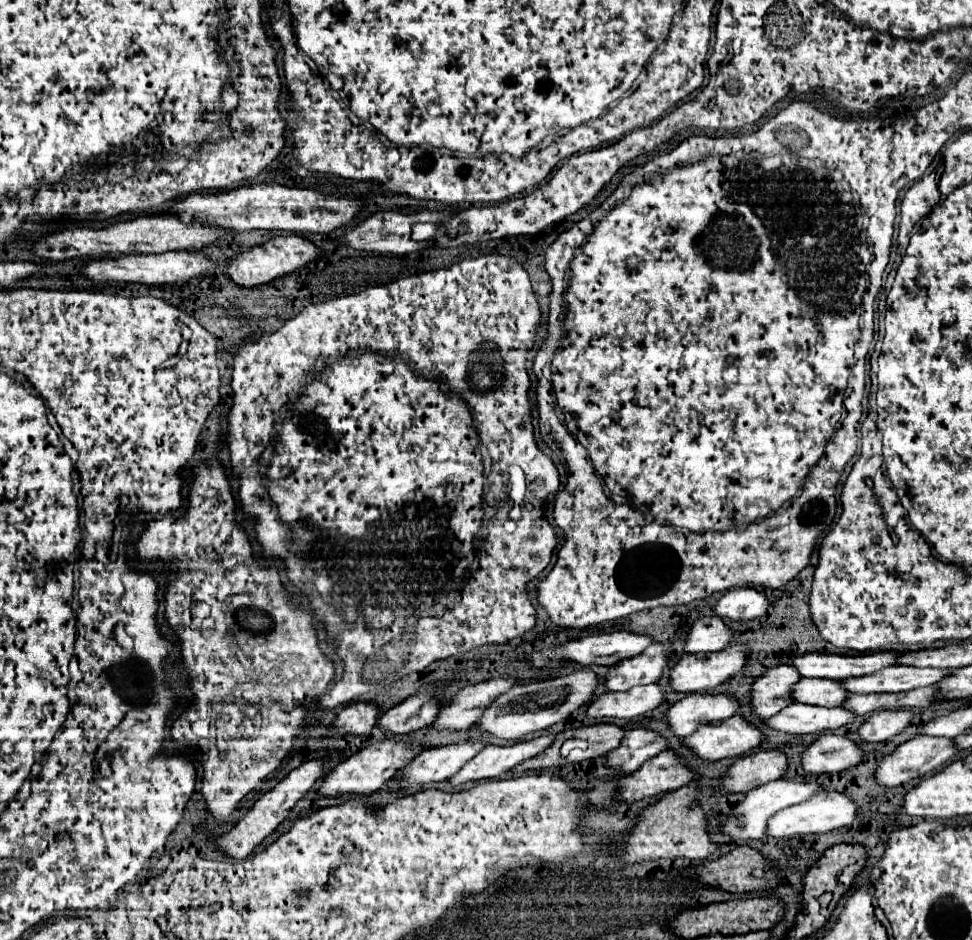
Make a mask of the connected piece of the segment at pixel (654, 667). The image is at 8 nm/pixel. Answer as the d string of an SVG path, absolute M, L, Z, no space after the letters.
M662 643L650 645L646 653L632 657L630 661L620 661L618 665L610 667L606 675L608 691L628 691L636 685L650 685L662 677L670 661L670 653L664 651Z

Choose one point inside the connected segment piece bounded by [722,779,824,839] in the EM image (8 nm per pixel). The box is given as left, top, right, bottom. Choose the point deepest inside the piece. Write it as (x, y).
(754, 812)

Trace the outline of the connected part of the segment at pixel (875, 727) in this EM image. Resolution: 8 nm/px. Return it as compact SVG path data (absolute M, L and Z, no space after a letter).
M898 709L898 711L878 711L874 713L860 729L860 737L864 741L888 741L900 731L904 731L914 719L914 713L908 709Z

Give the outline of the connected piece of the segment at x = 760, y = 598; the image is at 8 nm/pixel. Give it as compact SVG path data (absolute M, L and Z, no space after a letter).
M742 587L742 589L732 589L728 591L714 607L714 611L720 617L728 617L734 621L748 621L764 615L770 607L770 601L764 593L752 589L752 587Z

